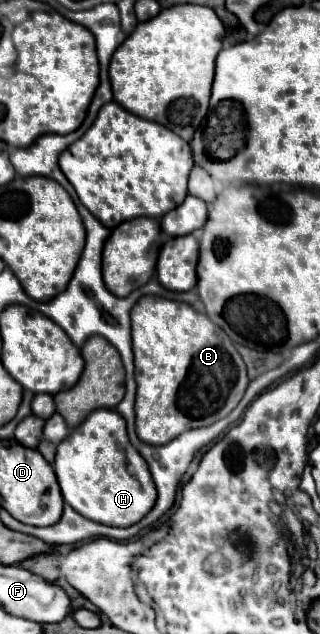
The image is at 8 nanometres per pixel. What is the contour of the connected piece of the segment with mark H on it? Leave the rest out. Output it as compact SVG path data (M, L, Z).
M114 409L92 411L88 419L68 435L68 441L58 445L54 471L64 501L80 515L102 525L130 527L156 503L156 487L152 485L146 461L128 441L126 421Z

